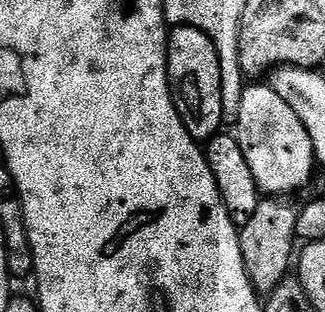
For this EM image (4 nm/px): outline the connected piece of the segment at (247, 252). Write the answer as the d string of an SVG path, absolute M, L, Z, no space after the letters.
M283 198L260 199L253 218L245 222L239 228L239 245L241 246L241 258L245 262L245 270L251 279L251 285L256 292L266 294L274 290L276 286L288 277L293 268L293 253L297 248L295 238L295 214L296 205L286 204Z

